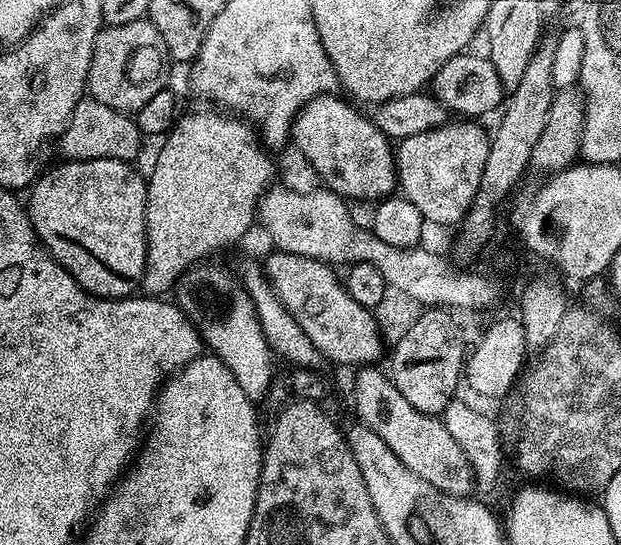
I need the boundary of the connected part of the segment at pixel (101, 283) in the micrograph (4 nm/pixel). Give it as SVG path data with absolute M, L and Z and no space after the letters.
M78 159L76 161L58 162L58 167L53 167L49 172L42 174L40 178L32 184L28 192L29 203L27 199L27 210L29 219L33 223L33 231L40 239L45 250L53 256L53 260L58 263L63 270L79 285L91 295L96 295L98 299L123 299L134 294L133 290L141 287L141 279L145 276L145 202L147 201L147 179L144 174L133 168L128 162L119 159Z

